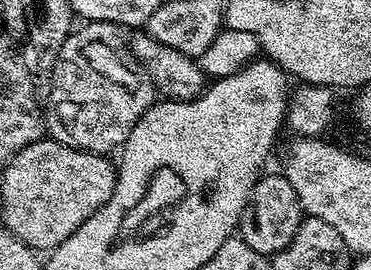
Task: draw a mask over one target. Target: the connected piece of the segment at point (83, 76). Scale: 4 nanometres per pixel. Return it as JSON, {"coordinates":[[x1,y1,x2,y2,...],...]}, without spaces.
{"coordinates":[[88,21,80,26,66,37,67,50,52,66,46,131,55,143,79,151,112,153,123,147,126,137,130,137,130,129,134,129,142,113,152,106,152,78,125,46,126,39,120,36,122,31,117,24]]}

